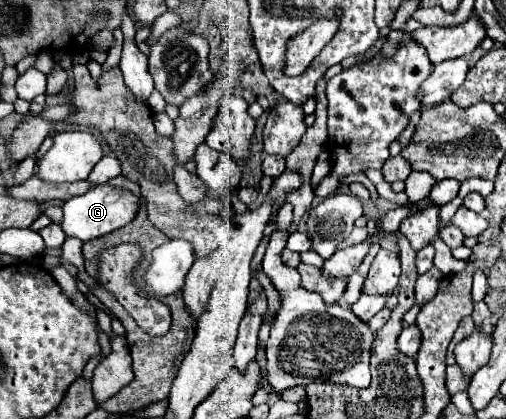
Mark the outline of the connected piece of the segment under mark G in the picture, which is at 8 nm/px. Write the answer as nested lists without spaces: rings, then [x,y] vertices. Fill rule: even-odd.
[[[106,183],[106,185],[92,185],[84,195],[70,197],[62,207],[64,207],[62,229],[66,231],[68,237],[78,237],[86,243],[90,239],[108,235],[108,233],[124,227],[126,223],[130,223],[138,215],[140,199],[126,189],[112,187]]]

